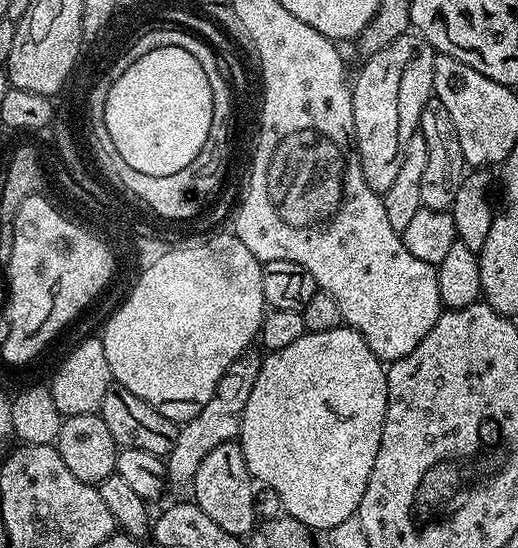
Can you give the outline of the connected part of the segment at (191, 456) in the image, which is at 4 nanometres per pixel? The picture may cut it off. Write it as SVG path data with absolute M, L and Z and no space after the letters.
M245 354L239 356L222 374L210 402L194 414L194 418L180 424L178 442L174 442L174 450L166 457L166 476L169 481L187 485L194 478L198 466L202 466L202 458L214 450L214 446L222 446L227 440L236 440L240 434L242 410L246 410L246 401L250 399L250 390L254 390L254 382L258 382L258 370L261 357Z

